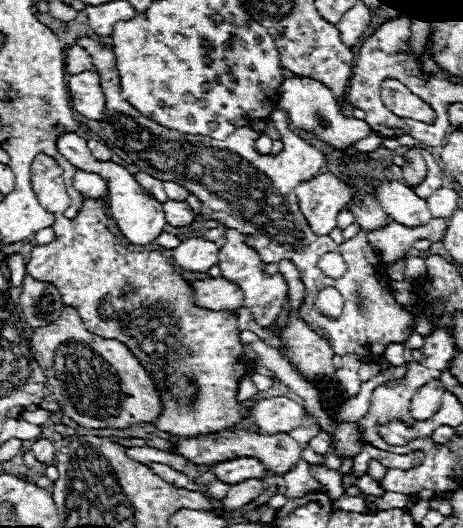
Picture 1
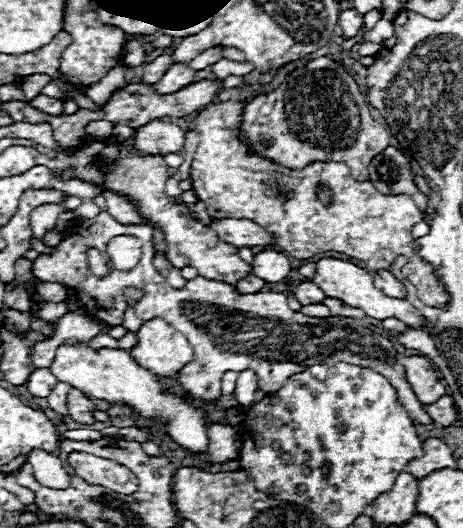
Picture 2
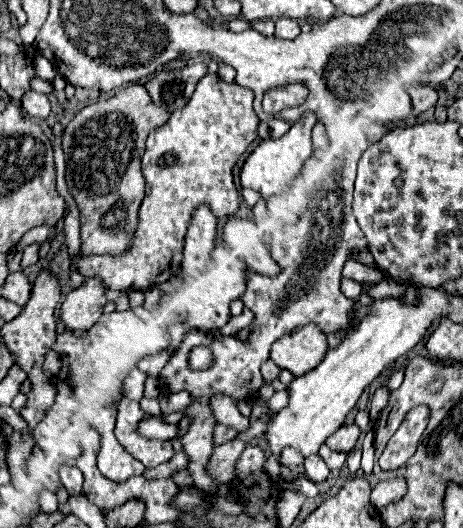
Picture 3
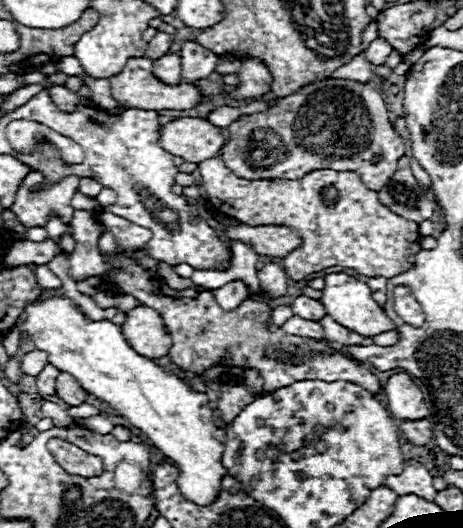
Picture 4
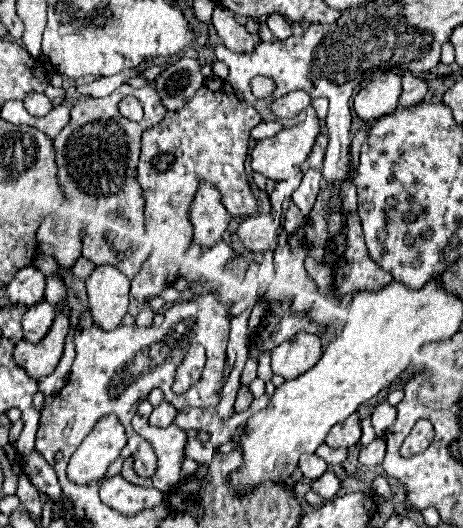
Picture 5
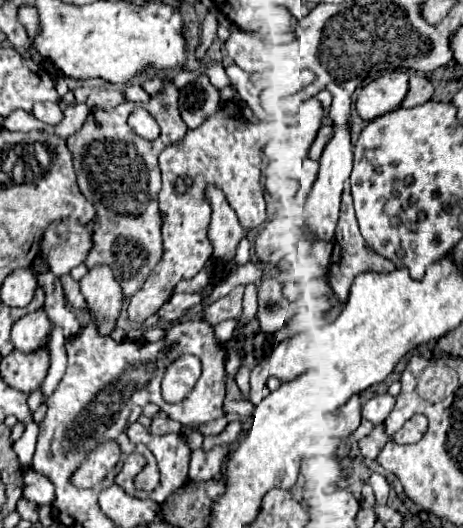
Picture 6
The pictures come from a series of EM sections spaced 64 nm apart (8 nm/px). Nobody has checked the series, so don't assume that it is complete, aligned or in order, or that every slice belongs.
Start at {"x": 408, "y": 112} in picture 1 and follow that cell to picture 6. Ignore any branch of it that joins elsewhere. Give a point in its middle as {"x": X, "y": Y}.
{"x": 414, "y": 430}

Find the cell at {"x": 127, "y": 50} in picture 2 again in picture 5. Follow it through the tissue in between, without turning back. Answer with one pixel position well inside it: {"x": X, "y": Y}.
{"x": 9, "y": 318}

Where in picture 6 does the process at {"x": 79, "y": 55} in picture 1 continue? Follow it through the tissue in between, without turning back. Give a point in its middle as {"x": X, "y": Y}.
{"x": 420, "y": 94}

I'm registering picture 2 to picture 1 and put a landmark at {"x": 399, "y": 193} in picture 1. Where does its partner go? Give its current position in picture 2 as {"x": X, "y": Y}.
{"x": 86, "y": 379}

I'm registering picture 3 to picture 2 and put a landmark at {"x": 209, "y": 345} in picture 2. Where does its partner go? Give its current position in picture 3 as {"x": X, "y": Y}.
{"x": 310, "y": 302}

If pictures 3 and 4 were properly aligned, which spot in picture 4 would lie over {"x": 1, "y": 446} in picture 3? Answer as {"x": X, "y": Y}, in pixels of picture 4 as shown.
{"x": 18, "y": 64}

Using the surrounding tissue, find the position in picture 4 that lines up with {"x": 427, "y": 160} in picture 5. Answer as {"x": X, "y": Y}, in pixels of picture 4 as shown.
{"x": 345, "y": 454}

